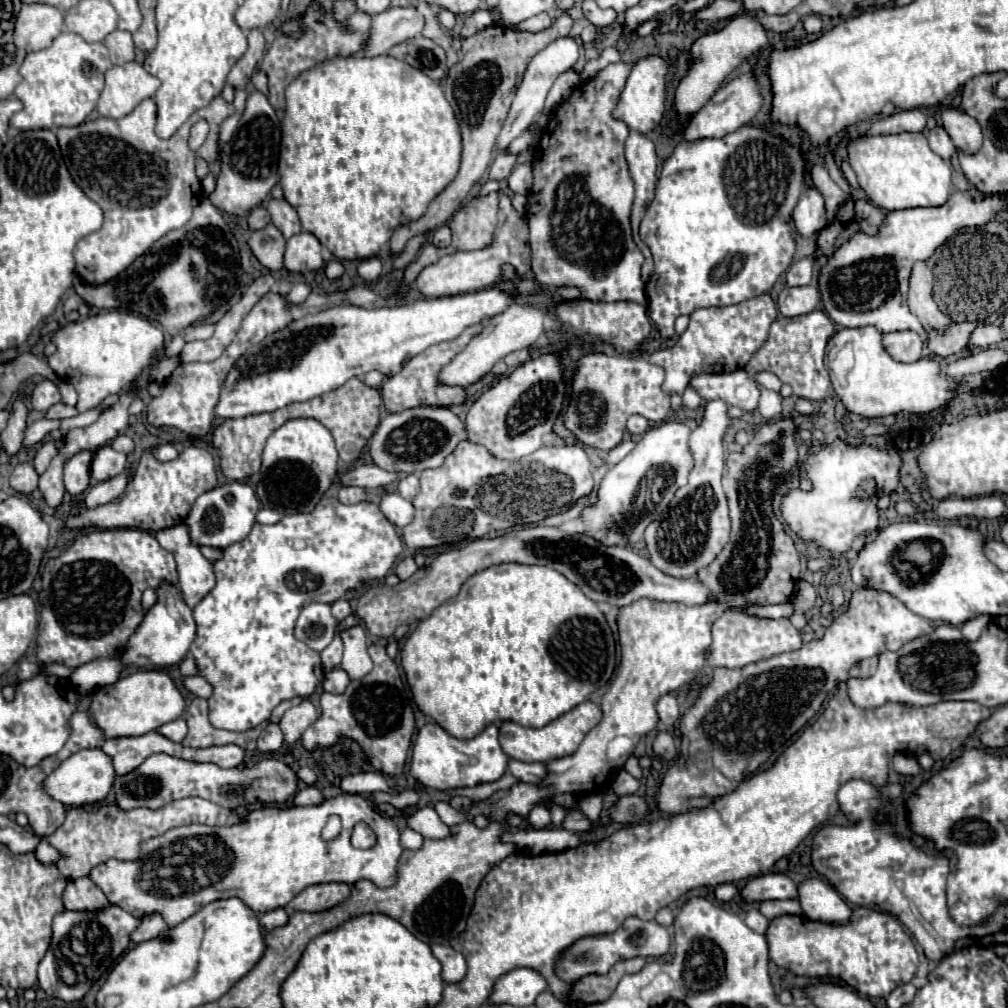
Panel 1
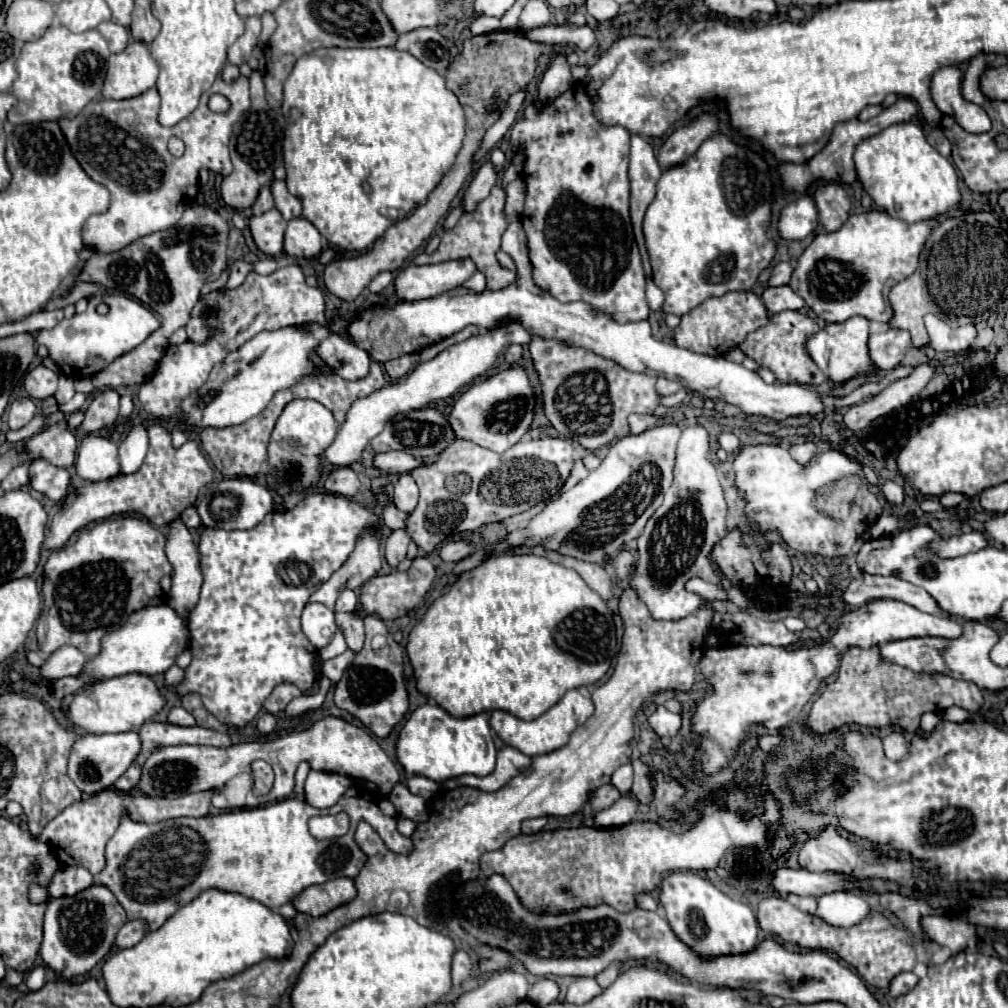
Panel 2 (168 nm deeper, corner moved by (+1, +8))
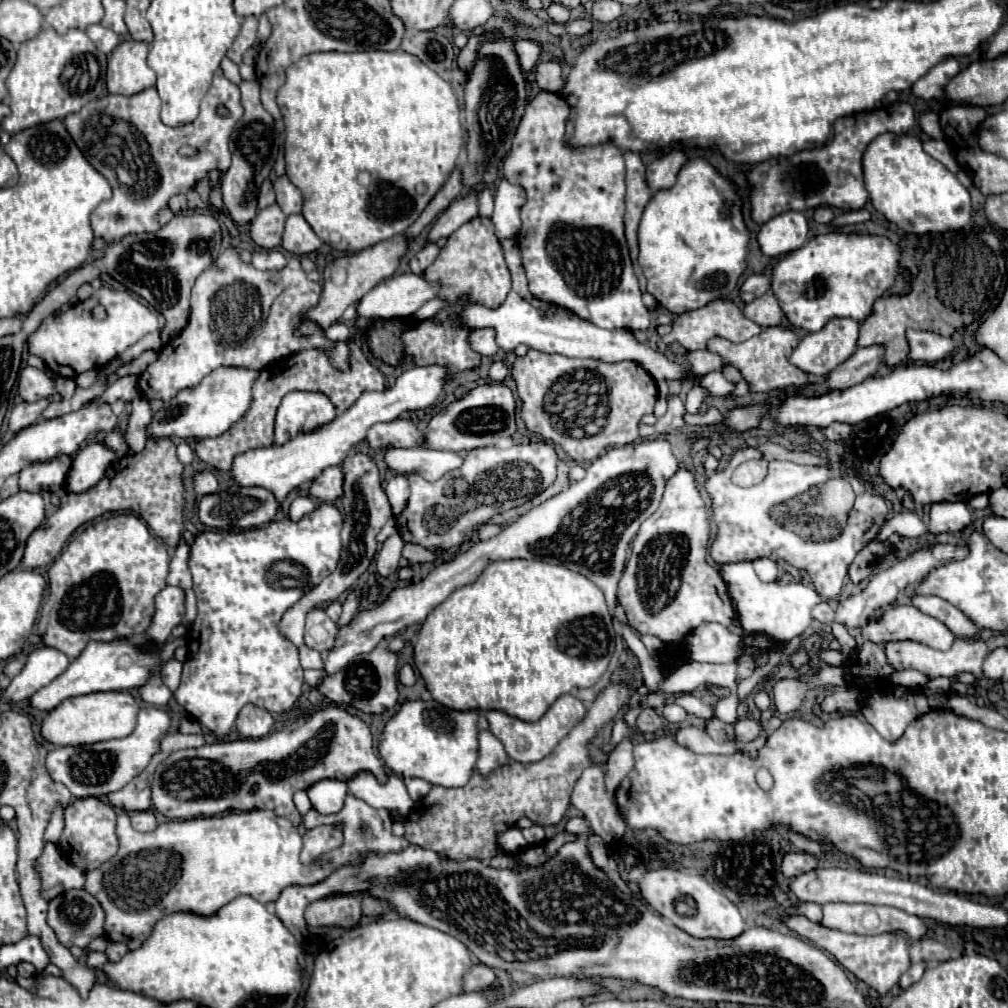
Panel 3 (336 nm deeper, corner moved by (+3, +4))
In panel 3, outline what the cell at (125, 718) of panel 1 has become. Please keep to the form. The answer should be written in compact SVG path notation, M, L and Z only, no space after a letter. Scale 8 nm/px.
M95 692L61 702L41 724L41 734L47 742L57 746L95 744L113 738L125 738L133 732L139 714L139 700L129 692Z

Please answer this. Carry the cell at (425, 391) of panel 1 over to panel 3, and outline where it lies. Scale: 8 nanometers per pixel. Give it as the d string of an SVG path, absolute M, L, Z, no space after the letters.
M491 328L471 330L469 332L469 346L475 352L479 352L481 356L493 356L499 349L495 335L495 331Z

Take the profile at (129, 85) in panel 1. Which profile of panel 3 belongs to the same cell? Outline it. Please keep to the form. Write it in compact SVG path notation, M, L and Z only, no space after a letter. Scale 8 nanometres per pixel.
M127 40L121 42L107 64L107 90L109 94L133 96L155 86L155 72L147 66L147 42Z

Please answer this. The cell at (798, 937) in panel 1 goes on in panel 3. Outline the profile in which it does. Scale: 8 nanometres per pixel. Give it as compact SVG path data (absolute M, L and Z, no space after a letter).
M787 916L787 918L781 918L781 922L793 934L797 934L801 938L807 938L817 948L833 954L843 968L853 972L867 986L875 988L881 996L887 994L899 982L901 974L907 972L907 968L911 964L909 962L909 944L907 944L905 936L897 934L897 932L893 932L893 934L879 934L879 936L845 934L845 932L839 932L839 930L831 930L831 928L821 926L821 924L815 924L815 922L807 920L805 916Z

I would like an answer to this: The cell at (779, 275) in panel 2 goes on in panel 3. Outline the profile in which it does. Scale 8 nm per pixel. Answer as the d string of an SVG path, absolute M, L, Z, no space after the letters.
M753 274L741 286L741 300L751 302L753 298L759 298L769 290L771 290L771 278L765 274Z

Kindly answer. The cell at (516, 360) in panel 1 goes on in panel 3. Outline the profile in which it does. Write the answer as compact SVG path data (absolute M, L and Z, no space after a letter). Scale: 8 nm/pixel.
M497 360L497 362L493 362L493 364L491 364L489 376L491 376L495 382L501 382L507 374L509 374L509 366L507 366L503 360Z

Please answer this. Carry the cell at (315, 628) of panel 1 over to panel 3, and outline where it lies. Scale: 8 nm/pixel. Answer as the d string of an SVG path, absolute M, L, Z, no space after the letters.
M315 608L307 614L305 624L305 644L317 652L327 652L333 648L337 636L335 622L325 614L323 608Z

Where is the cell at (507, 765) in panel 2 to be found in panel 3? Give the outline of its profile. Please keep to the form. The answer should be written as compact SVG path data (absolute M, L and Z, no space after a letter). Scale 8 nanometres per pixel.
M479 732L479 760L477 760L477 770L481 774L491 774L497 770L497 766L509 764L509 756L505 754L505 748L501 742L491 734L491 732Z

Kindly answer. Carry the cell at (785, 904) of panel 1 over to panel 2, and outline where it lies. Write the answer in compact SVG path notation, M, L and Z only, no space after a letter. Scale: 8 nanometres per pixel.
M789 894L787 900L789 900L795 908L801 908L801 910L807 912L807 914L815 914L815 910L817 910L817 900L811 898L811 896L795 896L795 894Z

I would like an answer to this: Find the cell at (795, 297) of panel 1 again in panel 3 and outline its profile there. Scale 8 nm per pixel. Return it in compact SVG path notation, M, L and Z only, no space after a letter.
M769 292L769 294L763 294L761 298L755 298L753 302L745 304L743 312L745 312L745 316L747 316L749 320L757 322L757 324L759 324L759 326L763 326L763 328L781 324L783 316L785 316L773 292Z

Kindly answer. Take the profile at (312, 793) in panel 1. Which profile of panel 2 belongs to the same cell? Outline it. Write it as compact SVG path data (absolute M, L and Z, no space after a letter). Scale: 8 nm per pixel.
M311 770L305 780L305 800L315 808L331 808L345 794L345 790L353 784L351 778L331 772L315 772Z

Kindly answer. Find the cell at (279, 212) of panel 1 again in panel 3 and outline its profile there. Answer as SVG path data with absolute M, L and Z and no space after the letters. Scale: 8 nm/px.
M281 176L273 182L275 194L277 194L277 204L281 206L281 210L289 216L289 214L301 214L301 192L289 182L287 176Z

